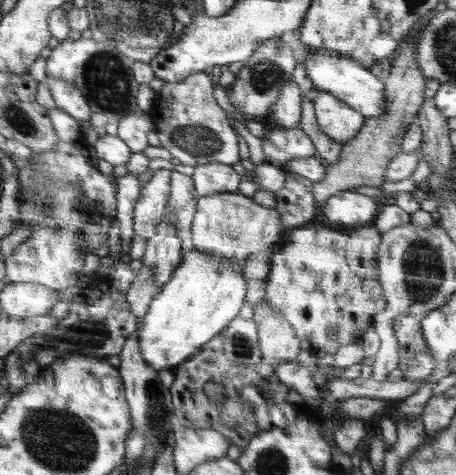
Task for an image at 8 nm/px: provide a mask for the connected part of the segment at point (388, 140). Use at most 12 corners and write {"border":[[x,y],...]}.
{"border":[[418,34],[392,61],[385,116],[365,119],[312,183],[316,211],[361,185],[380,187],[423,105]]}

